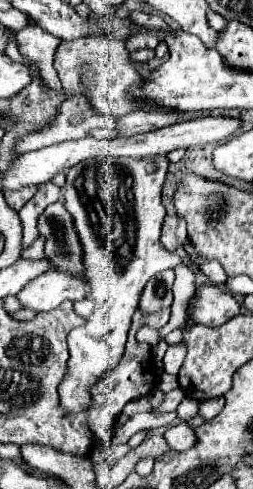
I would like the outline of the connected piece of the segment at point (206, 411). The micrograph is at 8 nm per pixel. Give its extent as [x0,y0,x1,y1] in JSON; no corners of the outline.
[198,396,224,420]

